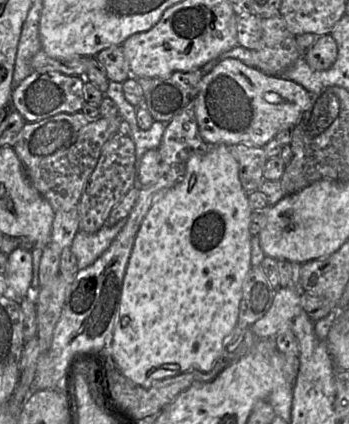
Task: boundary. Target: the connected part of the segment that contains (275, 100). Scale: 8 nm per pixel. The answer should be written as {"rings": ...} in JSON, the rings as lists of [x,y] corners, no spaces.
{"rings":[[[224,59],[203,76],[194,98],[200,136],[211,144],[264,147],[281,130],[294,128],[310,97],[304,87],[282,76],[266,74],[238,59]]]}

